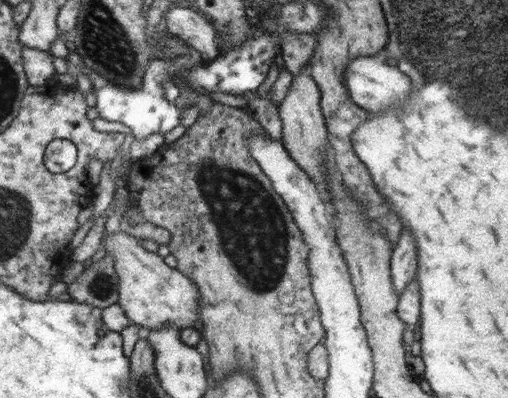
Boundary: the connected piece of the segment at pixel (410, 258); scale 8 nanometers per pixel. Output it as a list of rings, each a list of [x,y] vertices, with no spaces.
[[[401,231],[400,239],[391,256],[391,276],[396,293],[402,293],[413,280],[417,263],[414,239],[406,231]]]

